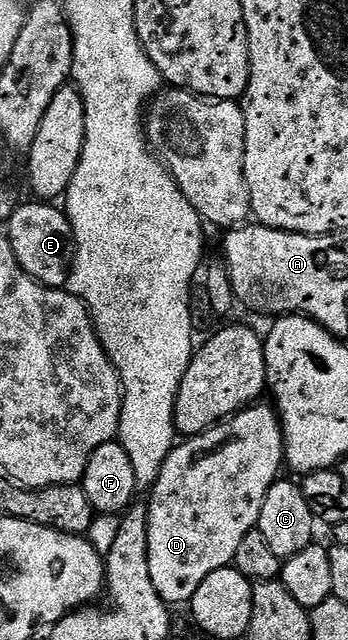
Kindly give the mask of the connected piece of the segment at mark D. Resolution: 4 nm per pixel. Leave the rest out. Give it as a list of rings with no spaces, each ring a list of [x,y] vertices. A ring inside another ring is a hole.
[[[252,404],[246,410],[240,410],[239,413],[228,418],[227,421],[214,426],[213,429],[180,441],[165,460],[155,485],[150,487],[151,502],[146,503],[147,519],[149,520],[149,576],[153,580],[153,588],[157,588],[157,592],[163,597],[164,602],[168,604],[174,604],[174,602],[190,603],[193,592],[197,592],[197,588],[201,588],[201,580],[205,580],[205,576],[209,576],[209,572],[217,572],[222,566],[229,566],[234,563],[237,556],[237,547],[240,546],[241,540],[245,540],[245,536],[249,536],[249,532],[258,527],[261,504],[265,504],[265,496],[269,492],[269,488],[275,482],[280,481],[281,474],[279,474],[279,469],[284,469],[285,466],[283,457],[283,423],[279,421],[274,405],[259,405],[263,404]]]

